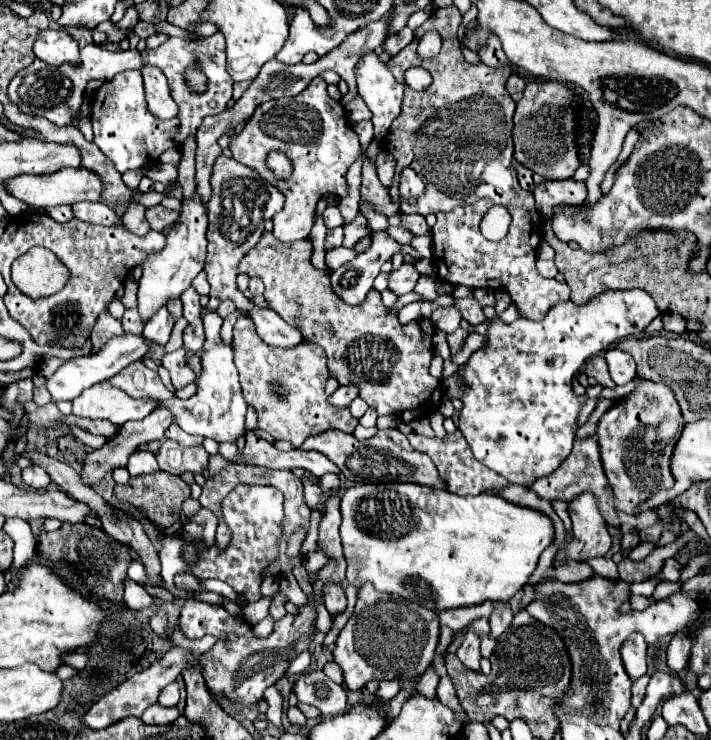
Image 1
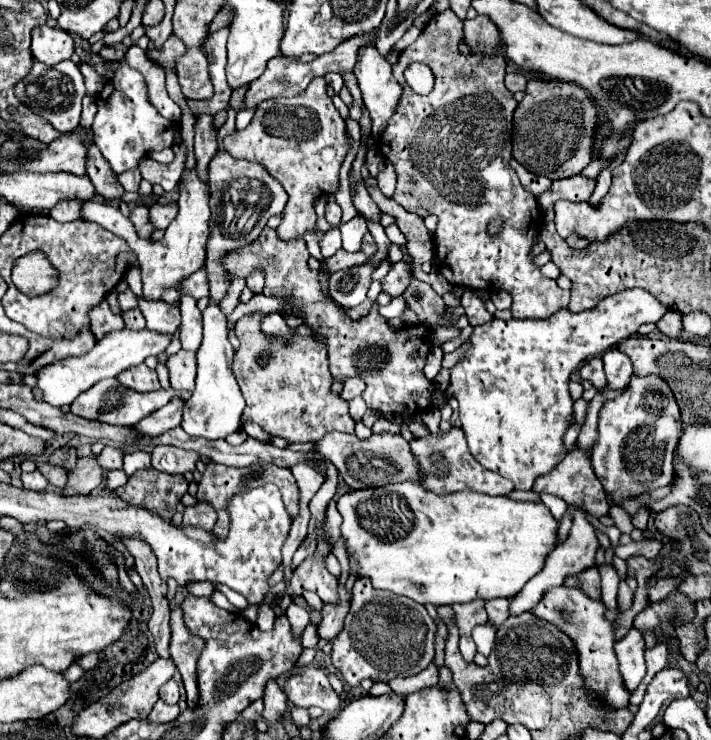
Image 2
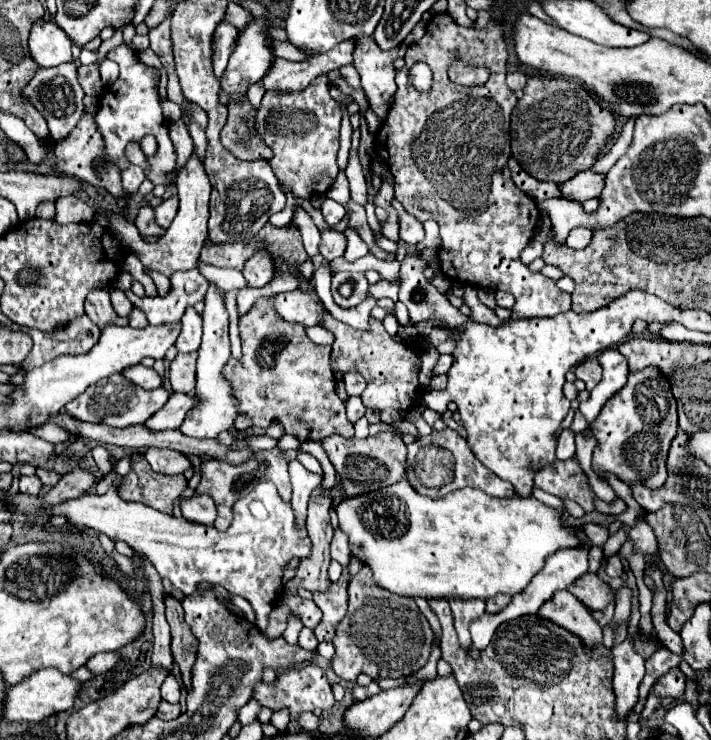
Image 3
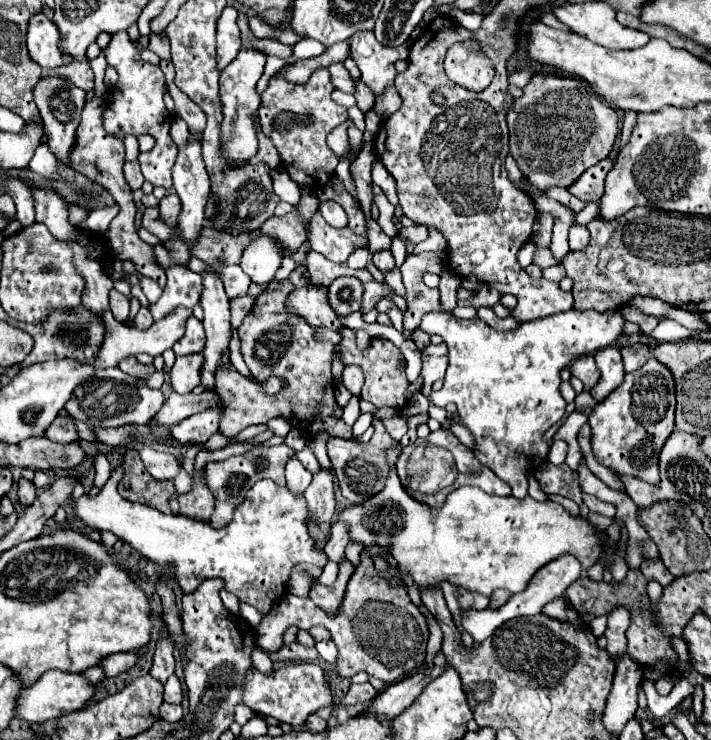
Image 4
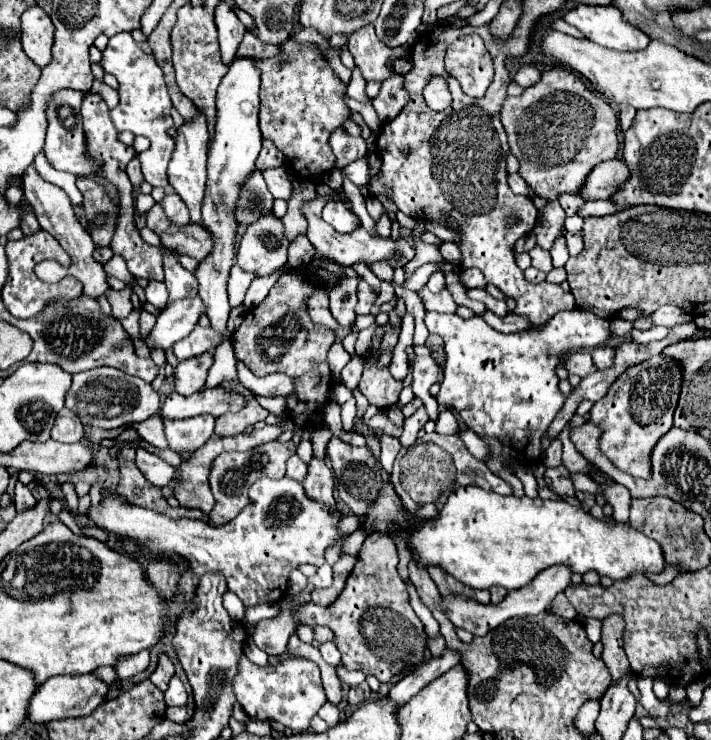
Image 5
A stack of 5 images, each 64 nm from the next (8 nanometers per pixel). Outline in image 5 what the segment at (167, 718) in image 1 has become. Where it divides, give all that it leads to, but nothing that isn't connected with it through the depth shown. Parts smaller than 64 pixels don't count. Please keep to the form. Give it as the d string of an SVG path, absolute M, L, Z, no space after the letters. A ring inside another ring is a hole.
M174 706L174 708L166 708L166 712L164 712L164 714L166 714L166 718L168 718L168 720L172 720L172 722L180 722L180 724L182 724L182 722L186 722L188 708L186 708L186 706L180 706L180 708L178 708L178 706Z

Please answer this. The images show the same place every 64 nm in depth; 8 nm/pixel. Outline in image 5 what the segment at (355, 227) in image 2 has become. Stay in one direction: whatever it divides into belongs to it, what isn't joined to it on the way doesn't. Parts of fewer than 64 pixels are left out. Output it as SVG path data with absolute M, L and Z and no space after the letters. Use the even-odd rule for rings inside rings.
M354 264L354 268L360 272L360 276L362 276L372 288L376 288L376 292L380 292L380 280L370 272L370 268L368 268L366 264Z

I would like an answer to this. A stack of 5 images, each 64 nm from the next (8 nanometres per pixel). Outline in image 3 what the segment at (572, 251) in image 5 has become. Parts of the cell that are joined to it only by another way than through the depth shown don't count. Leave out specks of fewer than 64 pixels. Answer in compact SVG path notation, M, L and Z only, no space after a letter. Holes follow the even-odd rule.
M585 227L572 229L566 239L566 245L572 249L584 249L591 242L592 231Z

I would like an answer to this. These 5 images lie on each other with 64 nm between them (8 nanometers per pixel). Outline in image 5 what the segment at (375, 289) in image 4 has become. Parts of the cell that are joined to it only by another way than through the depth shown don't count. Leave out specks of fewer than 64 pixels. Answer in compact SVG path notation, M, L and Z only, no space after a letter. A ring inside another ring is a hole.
M360 280L358 282L358 304L356 304L354 312L356 314L368 314L372 304L374 304L374 300L376 300L376 294L372 292L372 288L364 280Z

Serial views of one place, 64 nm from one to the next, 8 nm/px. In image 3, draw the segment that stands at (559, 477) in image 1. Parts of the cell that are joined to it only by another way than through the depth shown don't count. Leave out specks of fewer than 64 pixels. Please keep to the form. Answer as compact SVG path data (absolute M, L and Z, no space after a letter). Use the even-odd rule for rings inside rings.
M570 458L570 460L564 460L564 462L554 460L552 464L548 464L548 468L542 468L536 474L534 484L548 494L554 494L558 498L574 500L586 512L594 510L592 500L596 496L590 492L588 478L584 476L576 458Z

